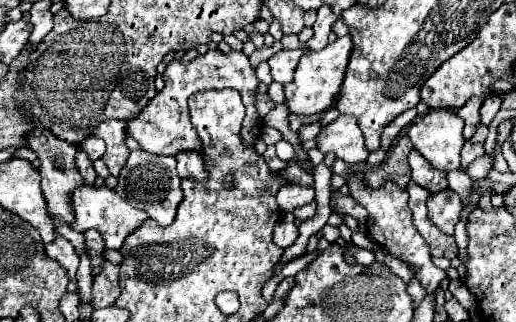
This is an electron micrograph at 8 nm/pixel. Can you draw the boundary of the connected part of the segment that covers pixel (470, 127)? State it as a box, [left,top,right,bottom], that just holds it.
[457,96,485,140]

